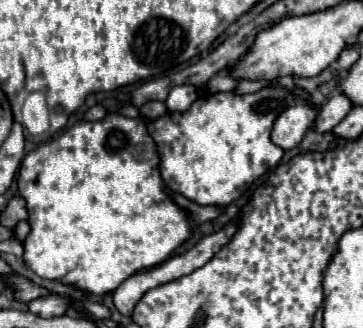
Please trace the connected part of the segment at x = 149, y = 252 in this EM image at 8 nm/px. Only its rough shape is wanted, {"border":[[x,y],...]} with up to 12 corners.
{"border":[[140,119],[78,121],[18,169],[24,265],[92,295],[192,221]]}

